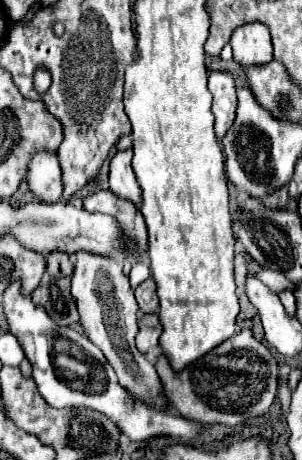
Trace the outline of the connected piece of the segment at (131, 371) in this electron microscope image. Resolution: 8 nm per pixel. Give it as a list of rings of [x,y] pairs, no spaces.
[[[76,254],[76,268],[72,274],[72,298],[76,302],[80,314],[80,326],[86,336],[104,352],[106,360],[114,368],[118,382],[128,390],[132,398],[144,402],[146,406],[168,410],[168,398],[164,394],[162,380],[154,366],[148,366],[146,358],[134,346],[134,336],[138,332],[136,314],[138,302],[134,298],[134,290],[128,284],[128,278],[122,274],[122,266],[114,260],[106,260],[94,254]]]

